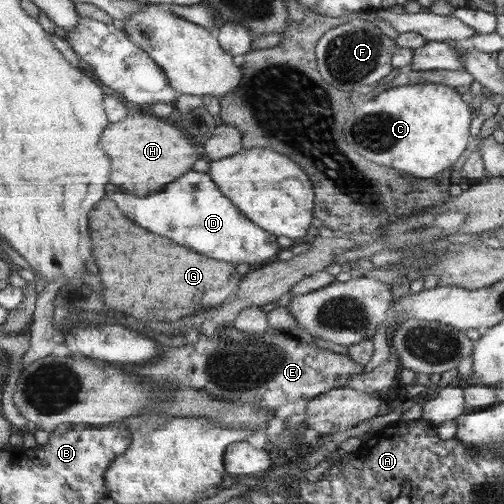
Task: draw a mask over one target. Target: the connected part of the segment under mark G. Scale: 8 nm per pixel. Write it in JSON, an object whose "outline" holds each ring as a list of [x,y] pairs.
{"outline":[[[105,198],[99,201],[95,210],[90,212],[90,216],[91,236],[95,242],[95,258],[101,268],[103,284],[107,288],[103,300],[109,310],[119,310],[141,322],[179,320],[183,316],[191,316],[191,314],[223,305],[242,284],[244,275],[237,272],[235,262],[219,262],[215,258],[207,258],[199,252],[179,246],[177,242],[173,242],[169,238],[163,238],[159,234],[153,234],[153,232],[141,228],[139,224],[131,222],[131,219],[124,214],[114,200]]]}

